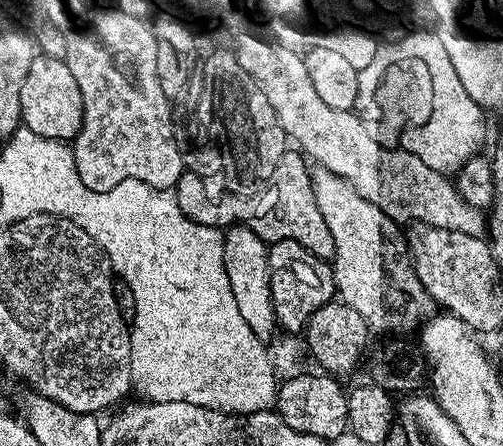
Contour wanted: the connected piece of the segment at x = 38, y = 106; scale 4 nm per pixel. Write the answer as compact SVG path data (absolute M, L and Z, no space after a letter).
M35 55L32 66L28 66L24 86L20 86L20 110L22 124L28 130L32 130L32 134L63 142L73 141L82 125L84 110L80 86L76 86L76 78L72 78L72 70L68 70L65 59L57 60L51 56Z

